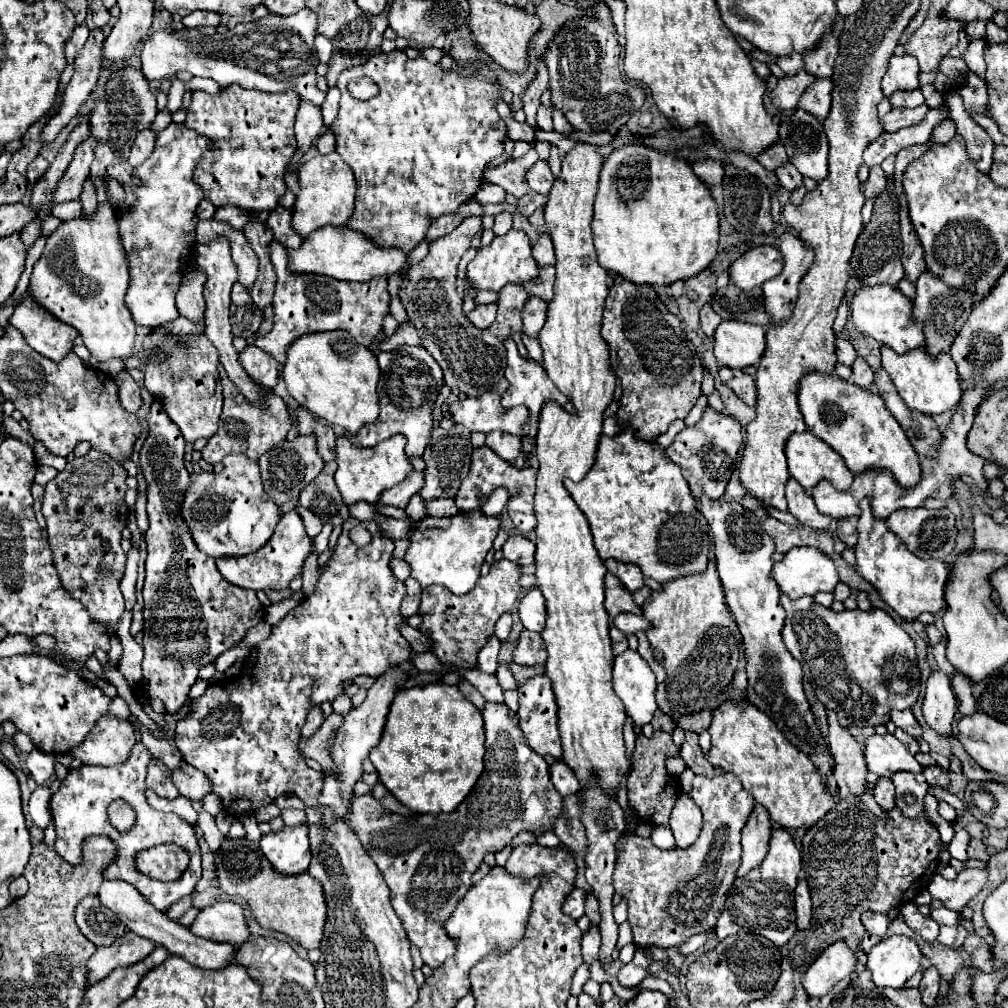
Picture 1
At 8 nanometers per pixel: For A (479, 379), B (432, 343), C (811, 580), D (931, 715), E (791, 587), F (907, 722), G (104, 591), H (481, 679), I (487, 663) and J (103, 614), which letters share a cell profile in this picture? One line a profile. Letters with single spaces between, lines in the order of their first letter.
A B
C E
D
F
G J
H
I

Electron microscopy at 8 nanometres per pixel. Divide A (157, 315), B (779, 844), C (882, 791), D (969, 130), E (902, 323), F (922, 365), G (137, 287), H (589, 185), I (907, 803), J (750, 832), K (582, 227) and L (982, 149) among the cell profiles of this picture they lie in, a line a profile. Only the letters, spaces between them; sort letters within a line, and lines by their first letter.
A G
B
C
D L
E
F
H K
I
J

